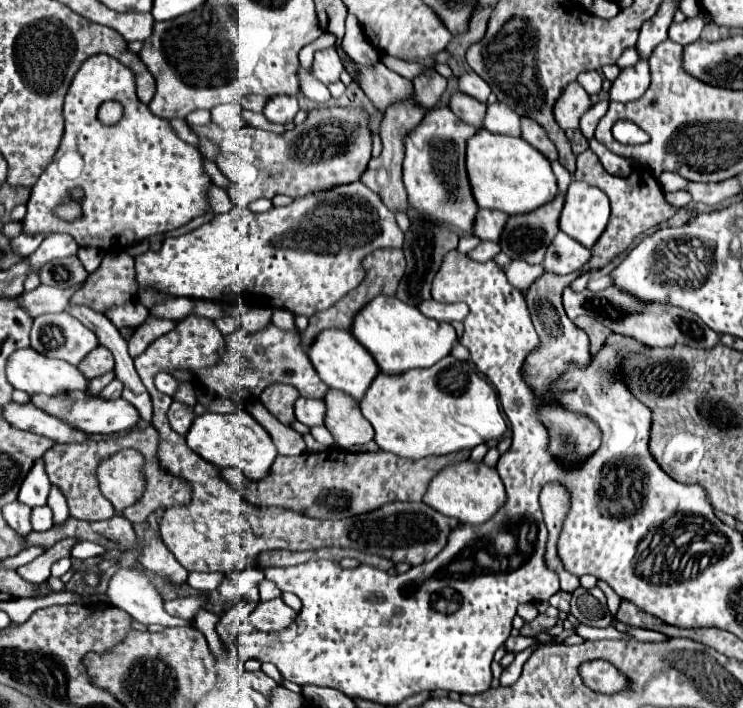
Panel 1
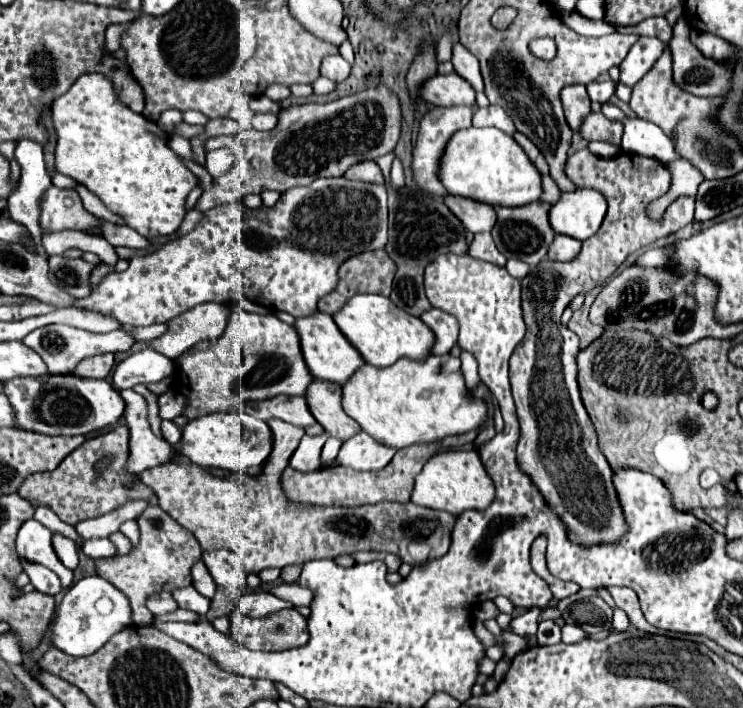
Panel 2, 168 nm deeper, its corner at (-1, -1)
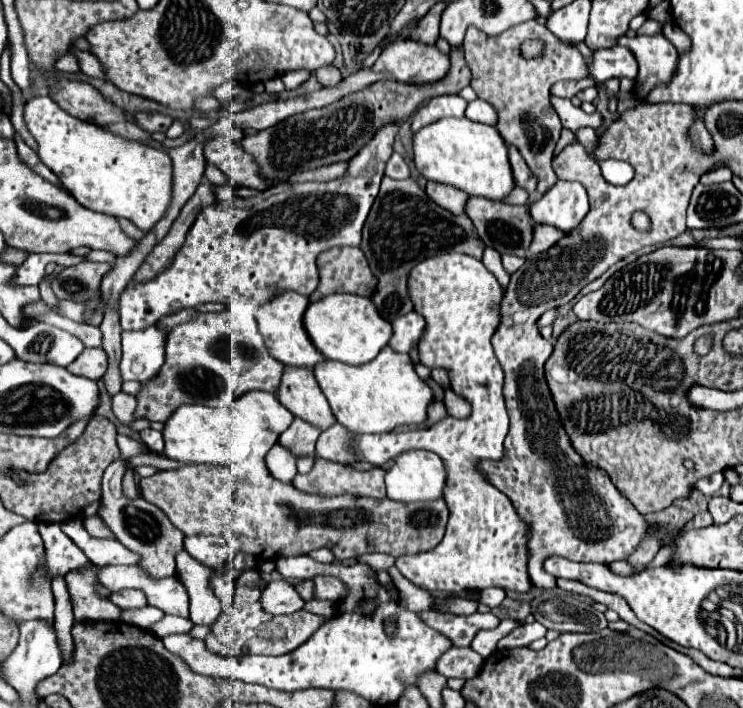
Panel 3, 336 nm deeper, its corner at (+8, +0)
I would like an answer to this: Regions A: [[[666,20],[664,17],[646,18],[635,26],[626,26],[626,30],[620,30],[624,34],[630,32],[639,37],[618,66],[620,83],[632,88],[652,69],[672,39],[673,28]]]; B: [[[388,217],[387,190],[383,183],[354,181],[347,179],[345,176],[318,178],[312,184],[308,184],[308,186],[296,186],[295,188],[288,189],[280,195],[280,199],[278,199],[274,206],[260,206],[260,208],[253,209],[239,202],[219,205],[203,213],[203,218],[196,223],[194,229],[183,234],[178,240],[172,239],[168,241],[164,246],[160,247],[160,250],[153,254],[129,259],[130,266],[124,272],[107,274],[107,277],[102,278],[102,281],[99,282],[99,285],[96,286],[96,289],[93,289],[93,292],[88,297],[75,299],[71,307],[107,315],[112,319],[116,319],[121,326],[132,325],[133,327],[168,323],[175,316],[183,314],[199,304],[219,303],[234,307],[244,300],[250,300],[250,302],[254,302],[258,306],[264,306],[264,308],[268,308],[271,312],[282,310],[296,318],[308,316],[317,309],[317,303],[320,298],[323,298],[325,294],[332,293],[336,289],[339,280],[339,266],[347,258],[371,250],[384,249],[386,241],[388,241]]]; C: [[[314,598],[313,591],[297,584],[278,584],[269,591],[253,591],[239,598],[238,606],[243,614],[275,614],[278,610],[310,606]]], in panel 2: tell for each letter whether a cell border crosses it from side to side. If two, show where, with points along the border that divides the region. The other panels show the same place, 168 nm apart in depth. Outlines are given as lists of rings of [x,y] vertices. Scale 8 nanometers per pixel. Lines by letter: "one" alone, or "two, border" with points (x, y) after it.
A: two, border (639, 37), (654, 36), (665, 45)
B: one
C: two, border (268, 591), (289, 601), (294, 606)

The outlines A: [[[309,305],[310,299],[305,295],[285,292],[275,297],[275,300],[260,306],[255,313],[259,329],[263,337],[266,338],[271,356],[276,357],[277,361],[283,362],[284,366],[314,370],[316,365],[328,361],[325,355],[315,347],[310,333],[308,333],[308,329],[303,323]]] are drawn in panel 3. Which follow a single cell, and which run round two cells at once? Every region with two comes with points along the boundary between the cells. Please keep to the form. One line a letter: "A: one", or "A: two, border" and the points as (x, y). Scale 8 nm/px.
A: one

